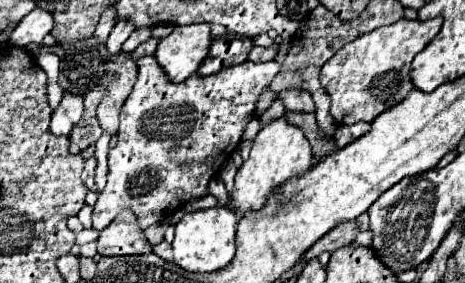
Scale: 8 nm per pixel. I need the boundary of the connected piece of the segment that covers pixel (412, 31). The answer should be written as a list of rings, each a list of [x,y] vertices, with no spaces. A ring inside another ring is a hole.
[[[442,16],[432,20],[408,20],[402,18],[394,24],[376,28],[368,34],[358,36],[354,42],[342,46],[322,66],[322,86],[332,98],[330,114],[340,124],[354,124],[358,120],[372,122],[384,110],[400,104],[414,88],[410,80],[410,62],[414,56],[428,46],[428,42],[442,28]]]

